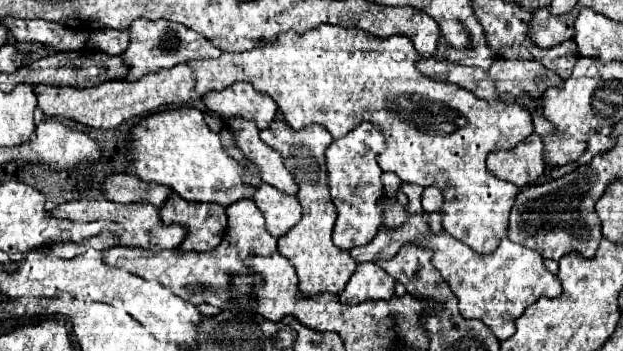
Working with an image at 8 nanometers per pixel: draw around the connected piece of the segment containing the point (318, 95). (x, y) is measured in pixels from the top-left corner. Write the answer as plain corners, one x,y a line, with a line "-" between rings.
319,25
317,29
305,31
297,35
297,31
285,31
271,43
259,41
251,51
241,53
221,53
217,59
199,59
191,63
179,63
167,71
155,71
151,75
143,75
137,81
107,81
87,89
73,87
49,87
35,85
35,95
39,101
39,109
45,115
67,117
79,121
89,127
113,129
133,117
149,115
159,107
167,105
185,105
189,101
201,99
205,93
217,89
225,89
237,81
251,83
257,91
263,91
275,99
281,113
285,115
285,123
293,129
303,129
307,125
323,125
333,139
343,137
355,125
369,121
381,127
387,149
379,155
379,167
383,173
395,173
403,183
415,185
435,185
443,191
445,203
441,207
443,213
443,229
455,239
463,241
477,253
491,253
499,245
503,237
507,237
509,211
513,207
517,187
483,187
483,165
487,153
495,149
511,149
527,135
533,133
531,115
519,103
501,103
501,101
483,101
475,97
471,91
439,83
421,75
415,69
415,61
419,53
411,45
407,37
393,35
387,39
373,37
371,33
361,31
359,27
331,27

